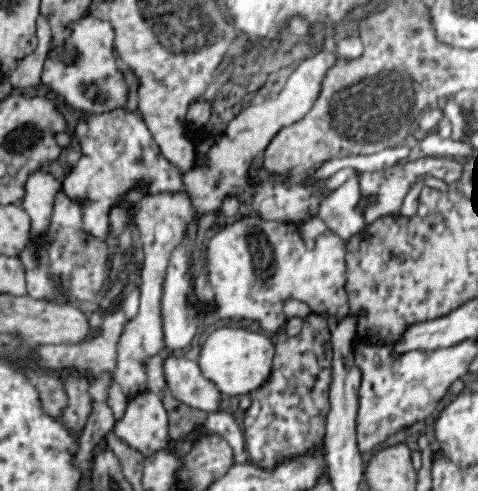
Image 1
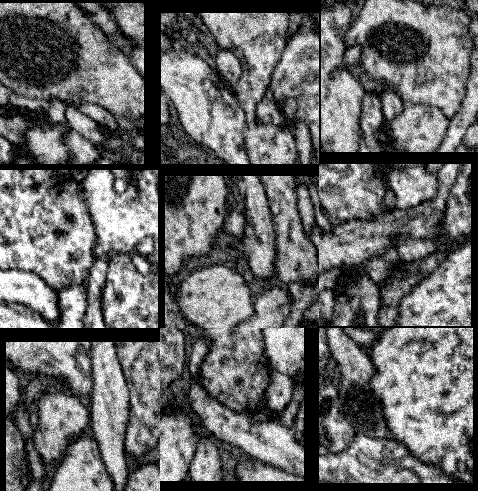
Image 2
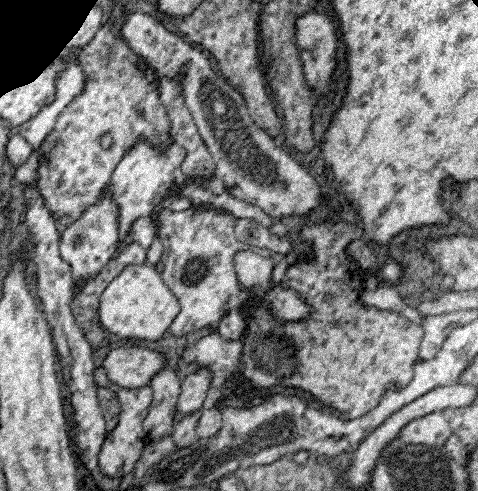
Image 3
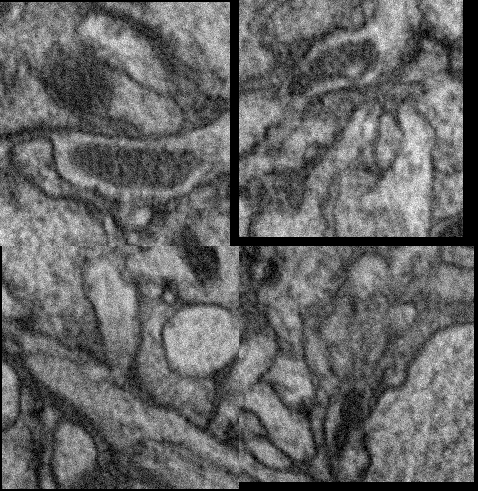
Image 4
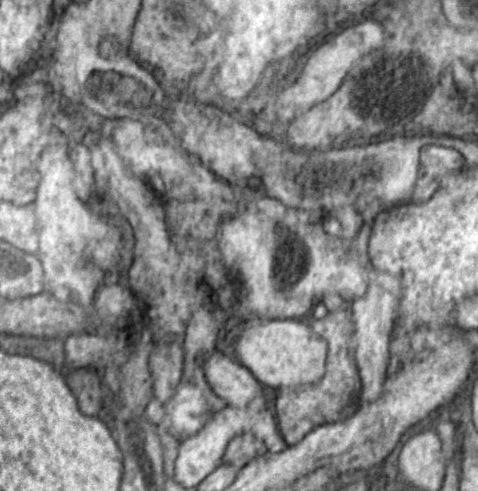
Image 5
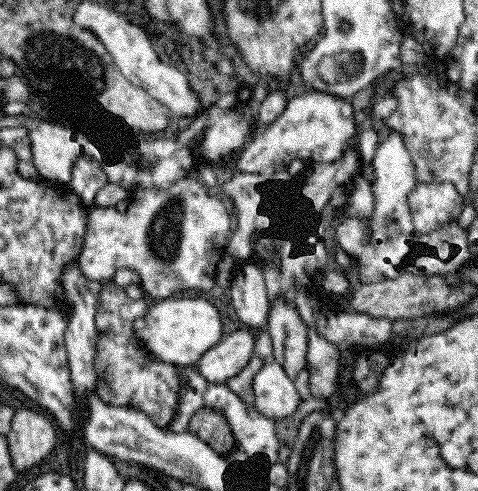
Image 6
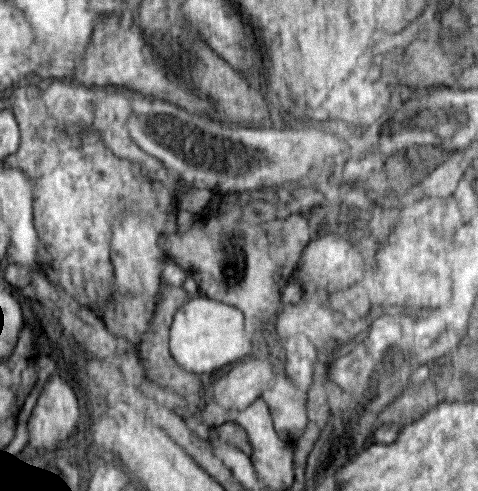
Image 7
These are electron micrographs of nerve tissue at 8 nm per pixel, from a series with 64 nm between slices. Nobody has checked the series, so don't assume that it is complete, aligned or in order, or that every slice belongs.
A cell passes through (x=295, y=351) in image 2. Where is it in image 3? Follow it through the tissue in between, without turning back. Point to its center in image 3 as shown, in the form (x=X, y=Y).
(x=165, y=387)

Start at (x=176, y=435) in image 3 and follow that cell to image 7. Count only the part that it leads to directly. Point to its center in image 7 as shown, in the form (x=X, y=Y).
(x=315, y=407)

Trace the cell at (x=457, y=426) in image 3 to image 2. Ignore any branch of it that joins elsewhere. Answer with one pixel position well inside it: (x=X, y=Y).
(x=423, y=50)

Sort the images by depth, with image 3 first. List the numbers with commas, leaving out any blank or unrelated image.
3, 7, 4, 5, 6, 1, 2

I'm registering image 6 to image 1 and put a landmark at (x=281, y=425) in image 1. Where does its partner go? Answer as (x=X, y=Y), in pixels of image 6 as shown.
(x=141, y=389)

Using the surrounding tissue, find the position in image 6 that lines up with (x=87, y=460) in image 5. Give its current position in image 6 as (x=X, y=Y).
(x=367, y=440)

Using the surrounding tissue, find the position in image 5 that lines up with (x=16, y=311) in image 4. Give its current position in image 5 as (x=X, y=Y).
(x=473, y=321)

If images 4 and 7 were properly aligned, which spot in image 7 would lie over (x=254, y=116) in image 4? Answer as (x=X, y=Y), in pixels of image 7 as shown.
(x=337, y=146)

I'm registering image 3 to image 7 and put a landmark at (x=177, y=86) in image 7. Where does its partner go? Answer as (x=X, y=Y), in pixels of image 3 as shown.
(x=254, y=81)

